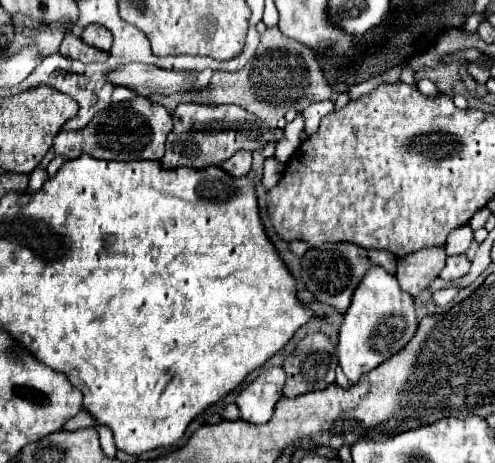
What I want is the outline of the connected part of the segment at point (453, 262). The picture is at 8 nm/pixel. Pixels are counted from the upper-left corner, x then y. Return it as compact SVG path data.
M455 255L455 257L447 257L447 265L445 269L441 271L441 279L443 281L455 281L455 279L461 279L469 273L471 269L471 261L465 257L465 255Z

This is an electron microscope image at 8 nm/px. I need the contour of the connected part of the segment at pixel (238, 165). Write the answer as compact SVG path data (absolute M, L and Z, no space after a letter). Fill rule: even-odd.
M249 151L235 153L231 159L223 161L221 169L225 169L225 173L229 173L231 177L243 177L243 175L247 175L249 169L251 169L251 153Z

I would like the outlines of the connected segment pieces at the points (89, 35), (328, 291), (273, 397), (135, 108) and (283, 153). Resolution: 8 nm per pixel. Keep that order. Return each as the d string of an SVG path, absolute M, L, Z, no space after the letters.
M87 25L81 33L81 39L101 51L109 51L111 49L111 43L113 43L113 37L109 33L109 29L101 27L101 25Z
M323 243L315 249L309 249L301 259L301 283L307 291L313 293L315 301L335 307L339 313L345 313L351 295L371 265L383 265L389 273L395 273L395 255L389 251L365 251L353 243Z
M269 367L259 373L255 381L245 385L237 395L239 419L247 423L267 423L273 415L275 403L283 397L285 371L281 367Z
M133 97L129 101L119 101L119 103L111 103L109 107L105 107L105 111L99 111L85 129L79 131L61 131L55 141L53 141L53 149L57 155L65 155L67 159L77 159L81 153L89 153L95 159L105 159L105 161L159 161L163 157L165 151L165 135L169 135L171 131L171 115L165 111L163 105L153 103L147 97Z
M297 115L291 123L285 125L283 137L277 141L275 153L273 153L273 157L275 157L279 163L287 163L287 161L291 159L293 151L299 147L299 145L297 145L297 135L301 135L301 131L303 131L303 117L301 117L301 115Z

